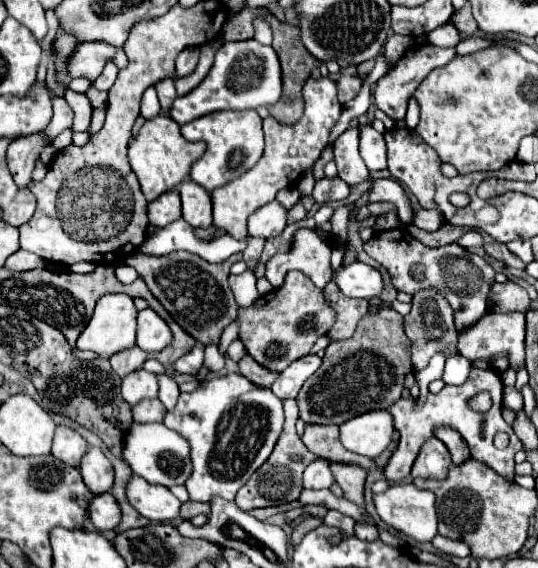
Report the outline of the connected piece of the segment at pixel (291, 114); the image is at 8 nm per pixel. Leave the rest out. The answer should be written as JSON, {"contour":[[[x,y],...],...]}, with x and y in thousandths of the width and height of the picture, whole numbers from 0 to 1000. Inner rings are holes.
{"contour":[[[502,30],[502,51],[509,51],[509,72],[506,83],[517,93],[520,114],[524,114],[524,171],[517,181],[494,188],[513,210],[520,210],[524,217],[550,217],[561,199],[565,199],[565,174],[561,174],[561,150],[565,143],[576,136],[576,125],[584,118],[595,114],[595,107],[587,107],[561,79],[558,72],[558,51],[539,44],[539,40],[520,40],[513,30]]]}

